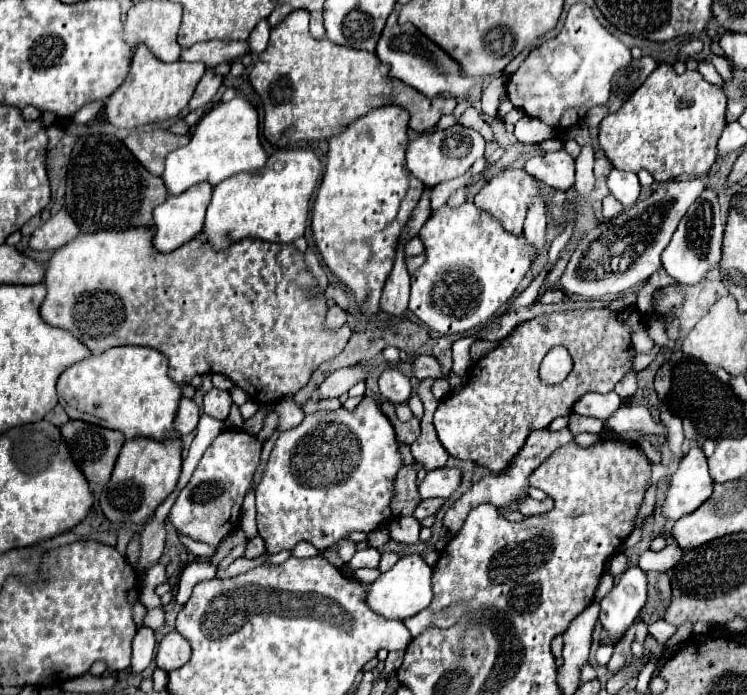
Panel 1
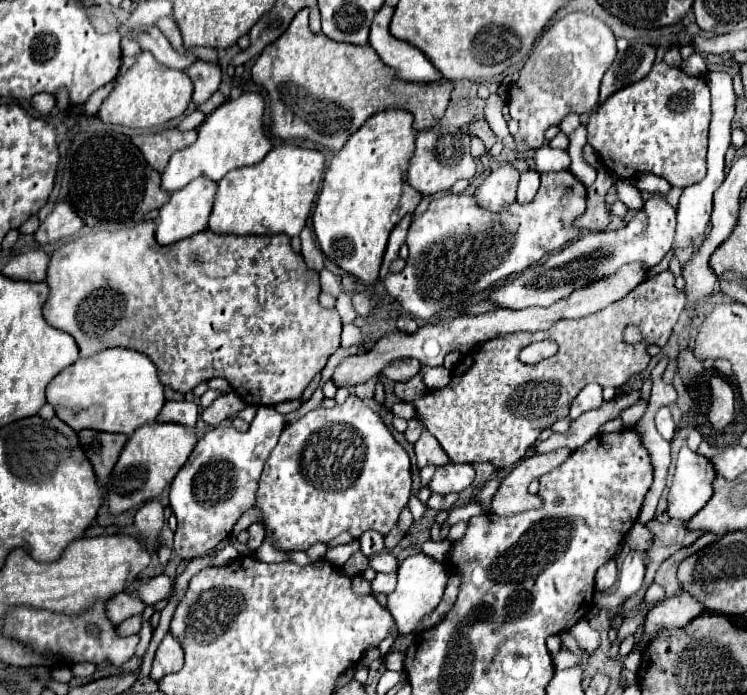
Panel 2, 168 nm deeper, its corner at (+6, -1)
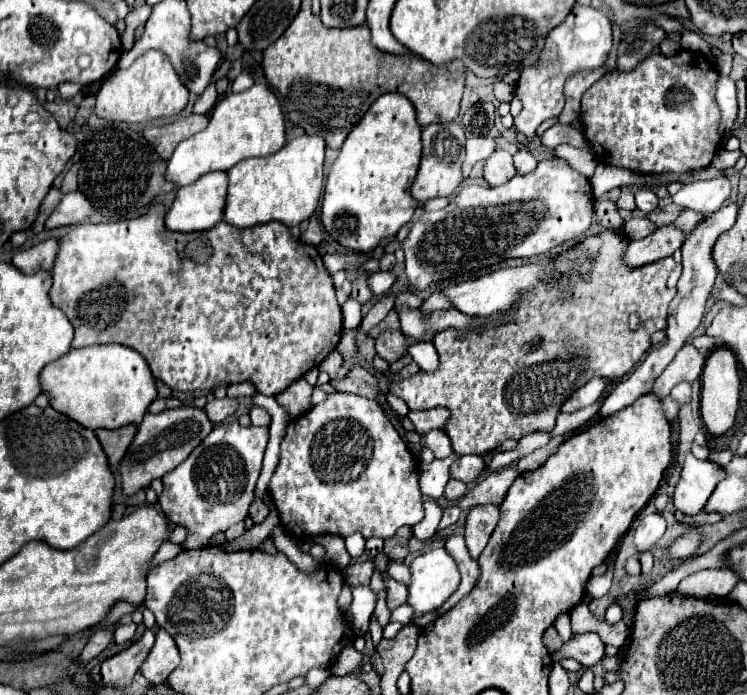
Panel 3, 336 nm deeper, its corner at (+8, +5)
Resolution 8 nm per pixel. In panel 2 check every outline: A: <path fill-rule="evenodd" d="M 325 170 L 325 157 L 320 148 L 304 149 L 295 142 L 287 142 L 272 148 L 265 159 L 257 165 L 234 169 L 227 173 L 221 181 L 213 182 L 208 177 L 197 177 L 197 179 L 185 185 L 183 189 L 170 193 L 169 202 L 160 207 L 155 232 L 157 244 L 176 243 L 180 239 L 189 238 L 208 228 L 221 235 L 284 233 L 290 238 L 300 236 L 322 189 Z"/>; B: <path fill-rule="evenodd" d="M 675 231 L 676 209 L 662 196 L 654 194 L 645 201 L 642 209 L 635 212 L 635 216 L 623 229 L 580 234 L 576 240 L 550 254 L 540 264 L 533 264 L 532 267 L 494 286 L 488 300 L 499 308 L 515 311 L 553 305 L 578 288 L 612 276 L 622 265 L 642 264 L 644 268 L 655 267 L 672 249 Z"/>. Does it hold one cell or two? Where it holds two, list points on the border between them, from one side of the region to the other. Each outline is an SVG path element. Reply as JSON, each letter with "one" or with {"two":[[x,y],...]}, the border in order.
{"A":{"two":[[218,182],[208,219],[208,227]]},"B":"one"}

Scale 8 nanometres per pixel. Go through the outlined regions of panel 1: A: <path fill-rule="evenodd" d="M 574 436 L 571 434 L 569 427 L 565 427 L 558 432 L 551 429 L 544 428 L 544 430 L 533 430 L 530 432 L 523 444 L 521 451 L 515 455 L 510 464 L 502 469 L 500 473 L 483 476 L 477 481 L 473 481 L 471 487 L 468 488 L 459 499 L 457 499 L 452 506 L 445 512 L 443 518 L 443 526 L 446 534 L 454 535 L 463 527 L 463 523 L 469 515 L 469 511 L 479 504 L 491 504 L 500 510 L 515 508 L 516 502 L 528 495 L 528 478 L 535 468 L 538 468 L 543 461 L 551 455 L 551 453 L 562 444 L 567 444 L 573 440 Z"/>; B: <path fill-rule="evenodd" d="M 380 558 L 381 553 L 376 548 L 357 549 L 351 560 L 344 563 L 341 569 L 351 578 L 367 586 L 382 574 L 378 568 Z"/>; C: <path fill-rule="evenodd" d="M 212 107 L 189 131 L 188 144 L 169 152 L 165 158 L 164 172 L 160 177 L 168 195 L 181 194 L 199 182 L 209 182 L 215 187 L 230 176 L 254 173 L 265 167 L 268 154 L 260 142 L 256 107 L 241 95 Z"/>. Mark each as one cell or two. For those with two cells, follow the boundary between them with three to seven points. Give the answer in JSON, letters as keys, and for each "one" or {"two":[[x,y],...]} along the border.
{"A":"one","B":{"two":[[377,567],[366,566],[357,568],[350,575]]},"C":"one"}

